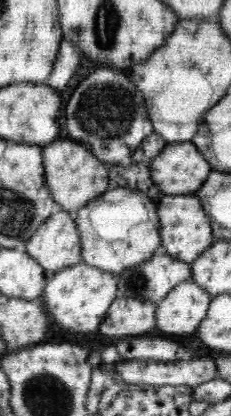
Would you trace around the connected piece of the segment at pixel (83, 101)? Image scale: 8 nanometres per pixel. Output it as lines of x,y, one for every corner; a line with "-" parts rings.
105,69
95,71
77,85
62,117
65,117
63,131
67,131
73,141
83,143
107,165
128,162
145,137
154,132
139,88
127,75

